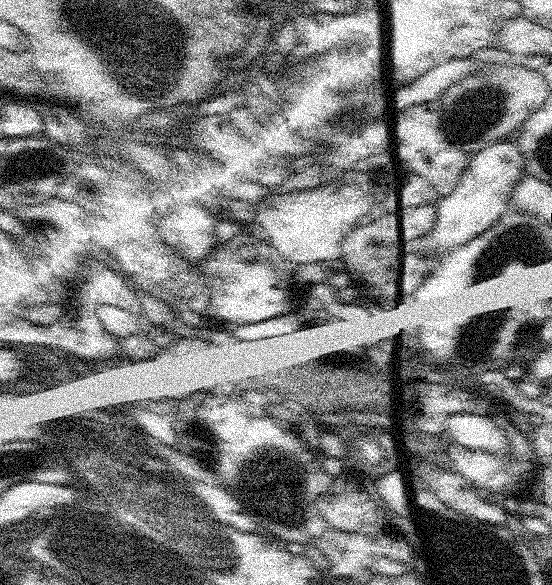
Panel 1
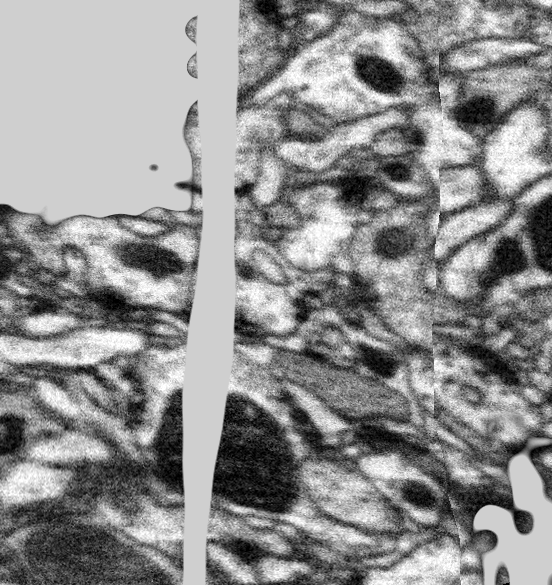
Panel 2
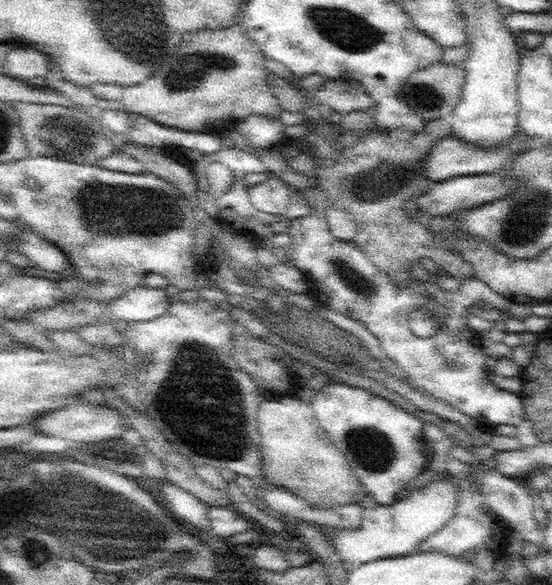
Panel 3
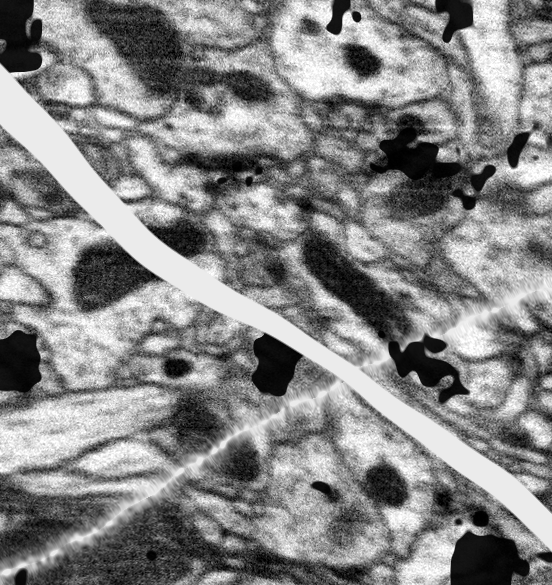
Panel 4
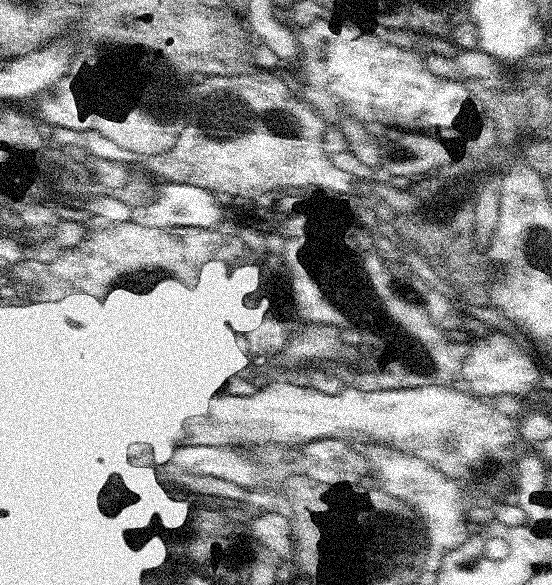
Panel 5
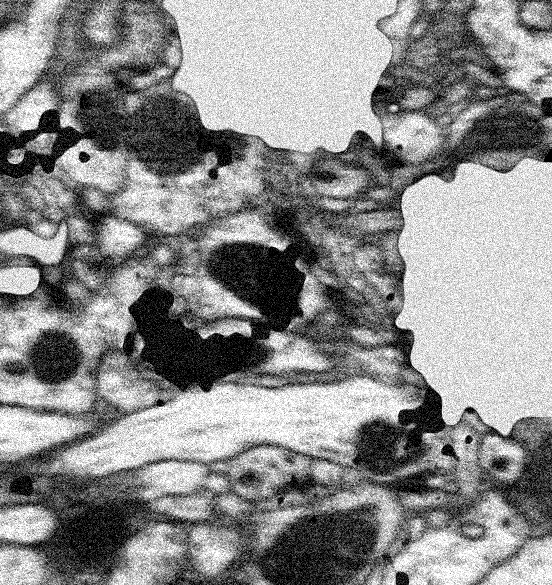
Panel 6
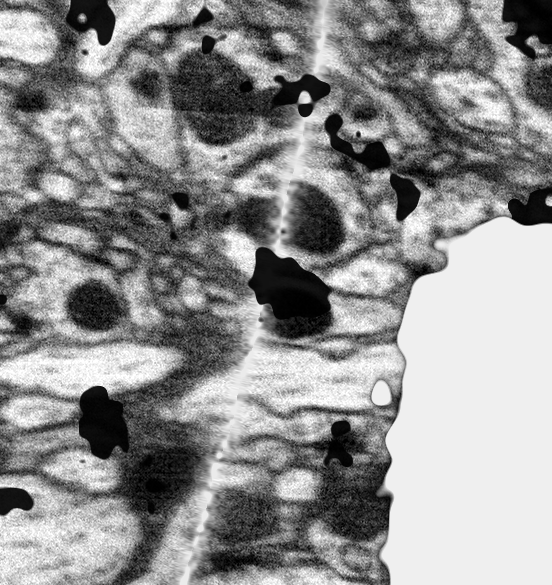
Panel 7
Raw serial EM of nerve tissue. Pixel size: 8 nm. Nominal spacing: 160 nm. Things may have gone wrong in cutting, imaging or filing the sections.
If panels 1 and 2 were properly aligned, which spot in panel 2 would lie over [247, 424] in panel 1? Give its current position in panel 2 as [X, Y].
[236, 394]

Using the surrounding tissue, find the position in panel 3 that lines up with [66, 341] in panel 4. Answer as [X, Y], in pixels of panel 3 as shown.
[61, 294]

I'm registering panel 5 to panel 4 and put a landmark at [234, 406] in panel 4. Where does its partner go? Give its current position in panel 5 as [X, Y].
[276, 429]

